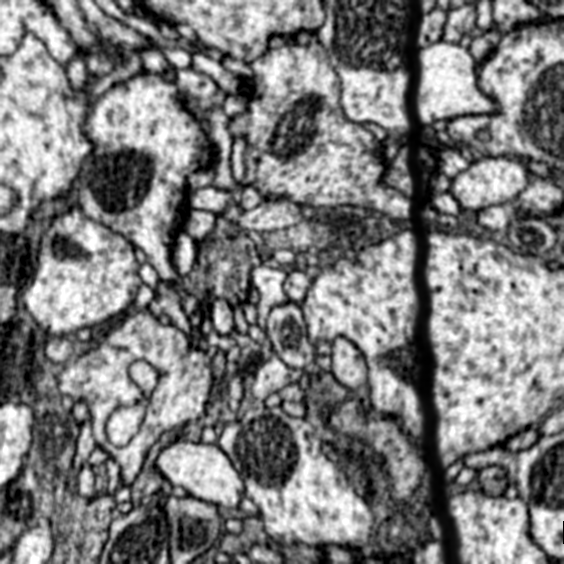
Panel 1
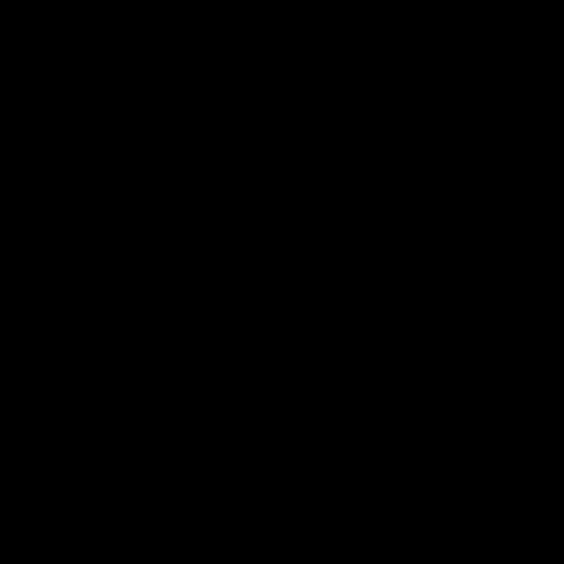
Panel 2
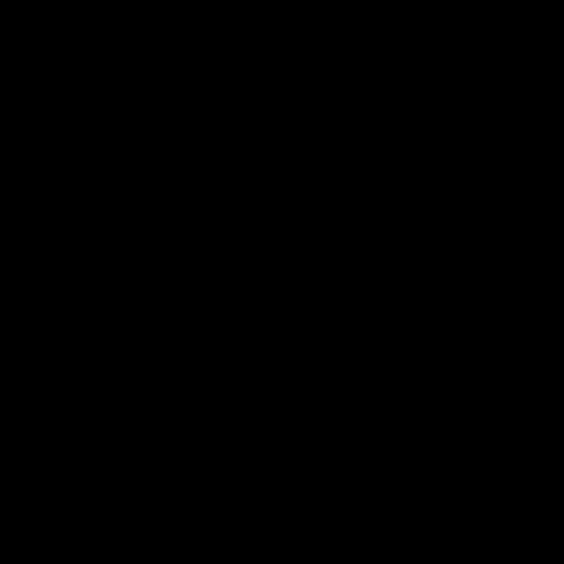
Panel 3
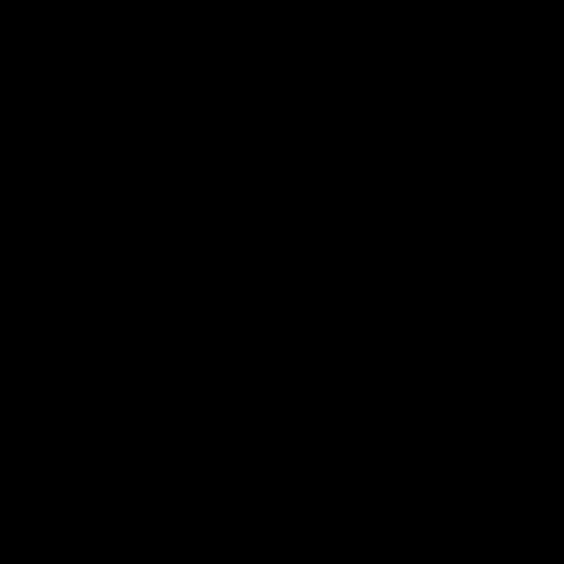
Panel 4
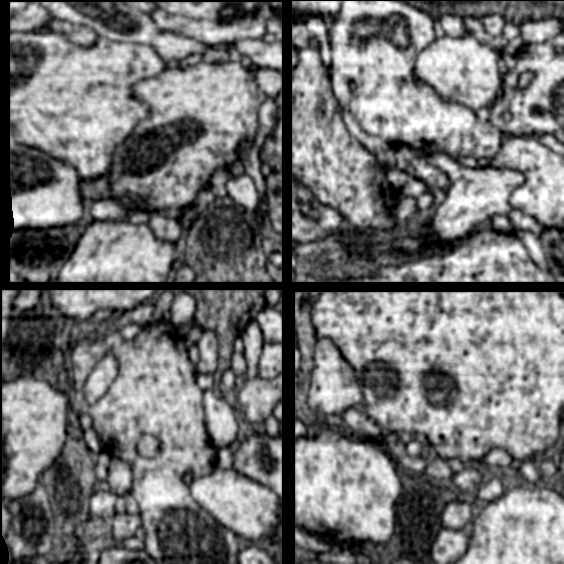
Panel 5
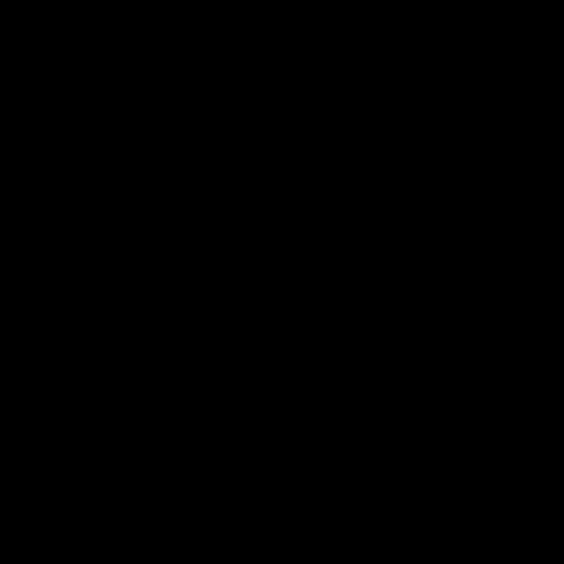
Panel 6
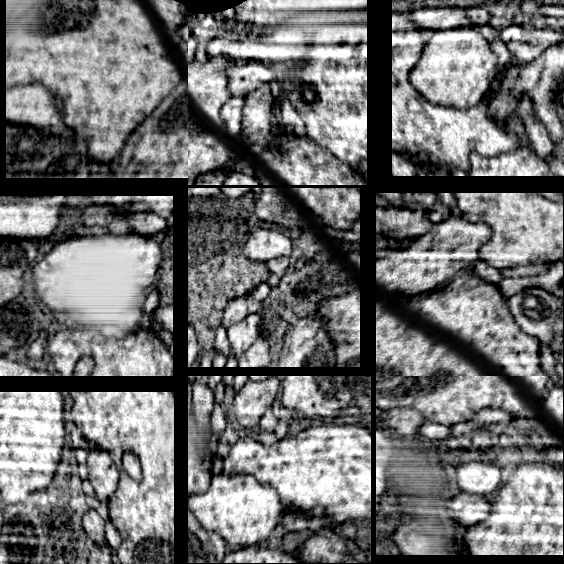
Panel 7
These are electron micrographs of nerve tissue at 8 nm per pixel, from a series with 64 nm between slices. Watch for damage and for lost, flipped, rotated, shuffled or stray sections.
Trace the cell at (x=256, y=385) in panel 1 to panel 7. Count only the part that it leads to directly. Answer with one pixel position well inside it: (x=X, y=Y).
(x=254, y=399)

